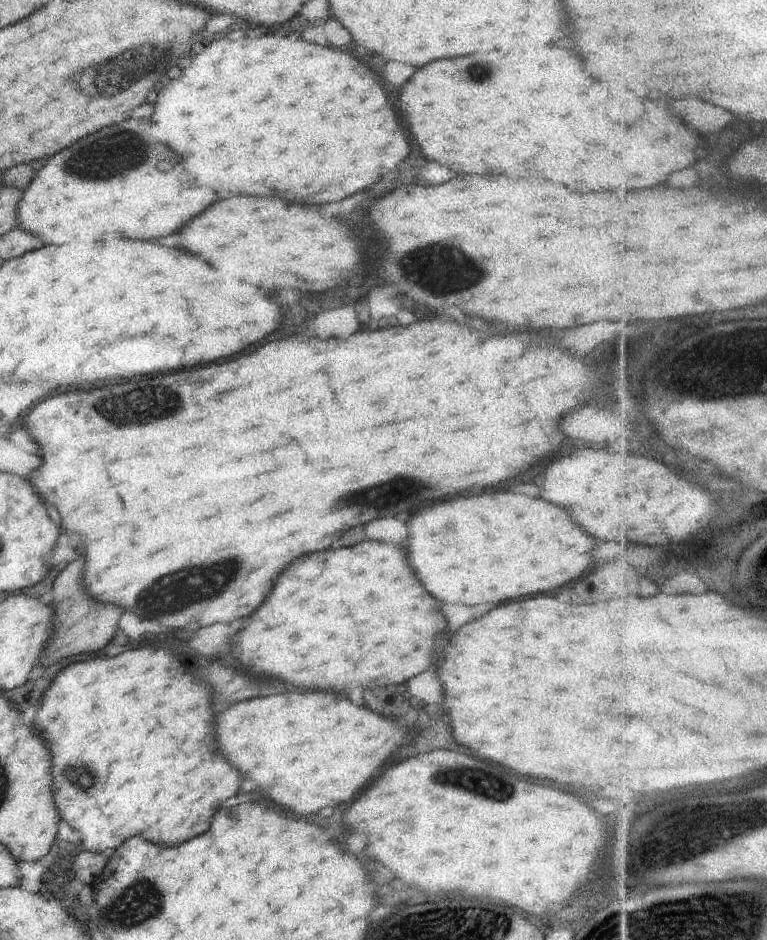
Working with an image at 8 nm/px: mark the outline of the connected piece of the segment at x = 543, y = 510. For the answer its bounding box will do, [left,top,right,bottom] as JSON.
[403,492,596,604]

